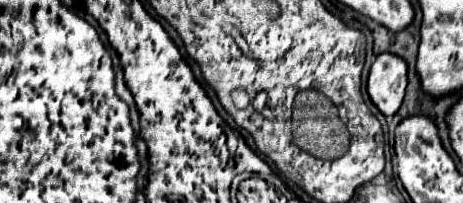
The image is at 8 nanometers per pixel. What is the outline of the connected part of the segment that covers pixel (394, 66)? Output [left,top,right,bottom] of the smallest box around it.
[368,53,406,117]

